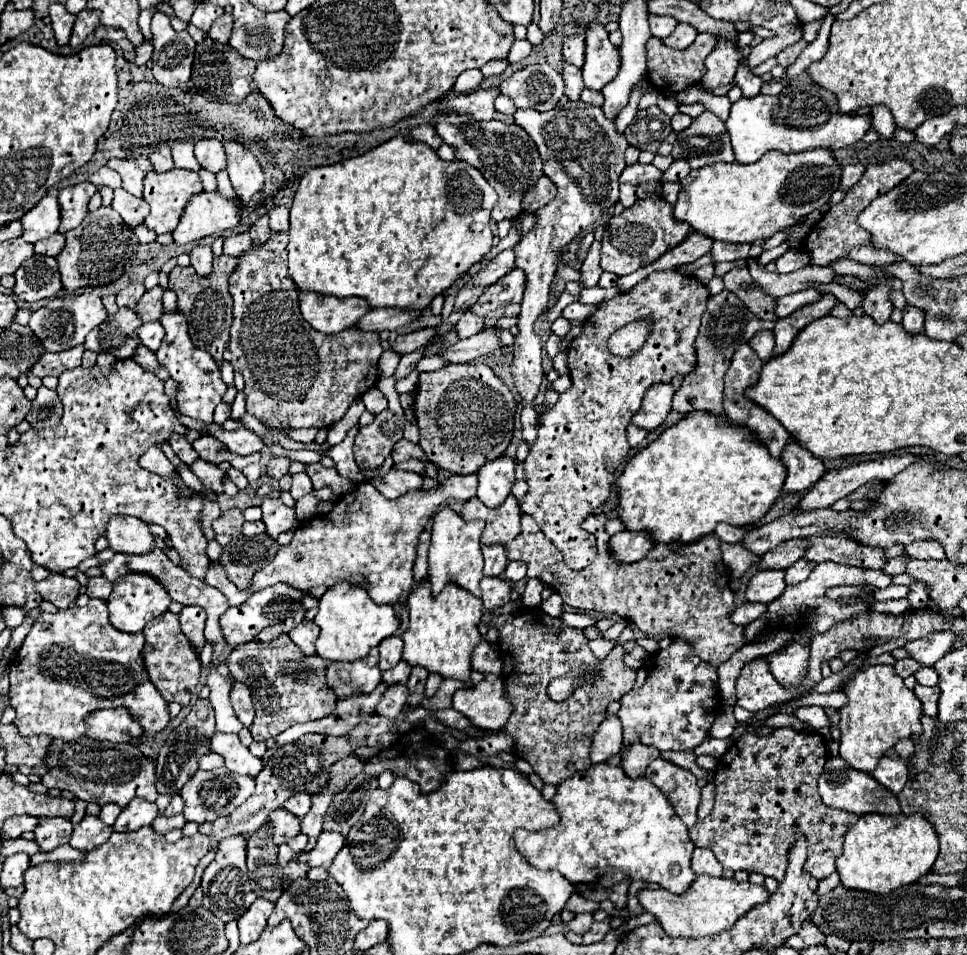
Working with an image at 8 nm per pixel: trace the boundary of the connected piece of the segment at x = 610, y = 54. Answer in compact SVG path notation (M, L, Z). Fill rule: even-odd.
M594 18L586 36L586 62L582 66L584 84L590 90L602 90L620 70L620 52L608 38L606 28Z

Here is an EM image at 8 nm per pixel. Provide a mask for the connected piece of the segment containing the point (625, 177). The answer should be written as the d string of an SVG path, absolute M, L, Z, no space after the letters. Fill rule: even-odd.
M632 164L626 166L626 170L622 172L622 182L628 184L642 184L642 182L660 182L662 180L662 172L658 168L654 168L652 164Z

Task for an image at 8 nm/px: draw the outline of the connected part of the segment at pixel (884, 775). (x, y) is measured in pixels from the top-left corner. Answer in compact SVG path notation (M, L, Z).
M884 756L884 760L880 760L876 772L872 772L872 776L890 792L900 794L900 790L904 788L906 780L908 780L908 770L902 758L890 758Z

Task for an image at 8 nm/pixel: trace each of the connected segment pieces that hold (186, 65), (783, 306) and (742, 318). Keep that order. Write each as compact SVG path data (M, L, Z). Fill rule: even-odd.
M166 14L152 16L154 32L154 54L152 54L152 74L164 86L180 86L190 80L192 62L196 52L196 42L184 32L176 32L170 26Z
M808 288L808 290L802 290L802 292L794 292L794 294L788 294L788 296L778 298L774 312L776 312L778 318L786 318L796 308L802 308L804 304L808 304L812 300L818 300L818 298L820 298L820 292L814 290L814 288Z
M724 290L718 296L710 296L708 308L702 316L700 332L698 332L698 338L694 344L696 346L696 366L690 374L684 376L682 386L674 394L672 410L680 412L680 414L704 410L714 416L724 416L724 408L722 408L724 394L722 392L724 392L724 374L730 366L730 360L732 360L734 352L738 350L738 346L750 342L752 336L764 328L774 328L774 322L764 322L764 320L756 318L736 294Z

